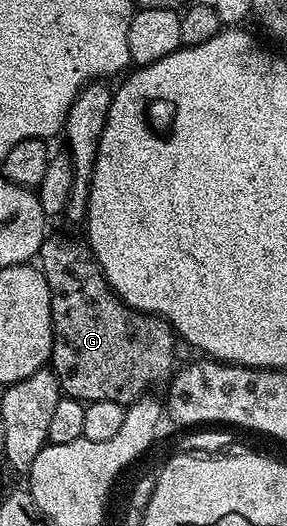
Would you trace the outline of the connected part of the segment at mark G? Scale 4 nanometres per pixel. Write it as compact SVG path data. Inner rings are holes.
M50 235L38 252L37 260L46 277L52 303L54 342L48 365L58 378L59 387L65 396L74 397L83 403L111 401L125 407L143 396L153 381L165 382L171 376L175 368L176 334L163 317L152 317L148 313L137 313L128 308L110 289L89 244L79 241L65 241L62 237Z

